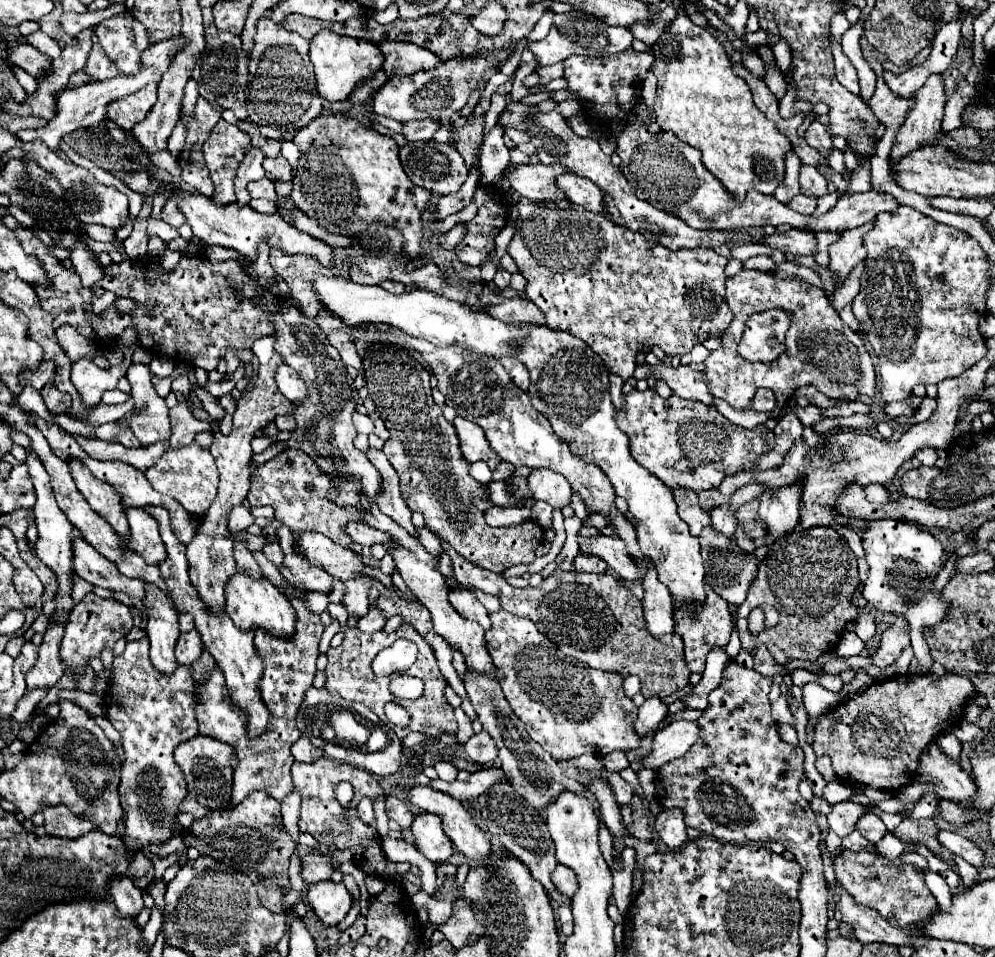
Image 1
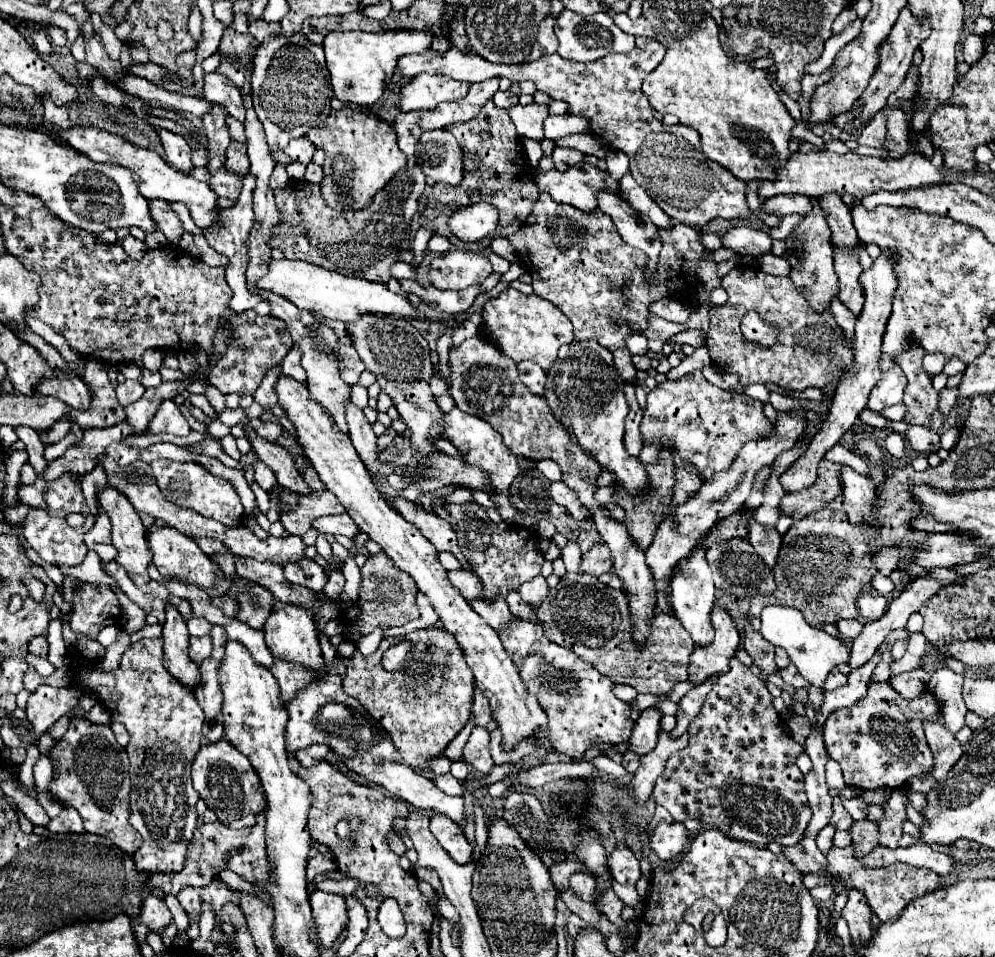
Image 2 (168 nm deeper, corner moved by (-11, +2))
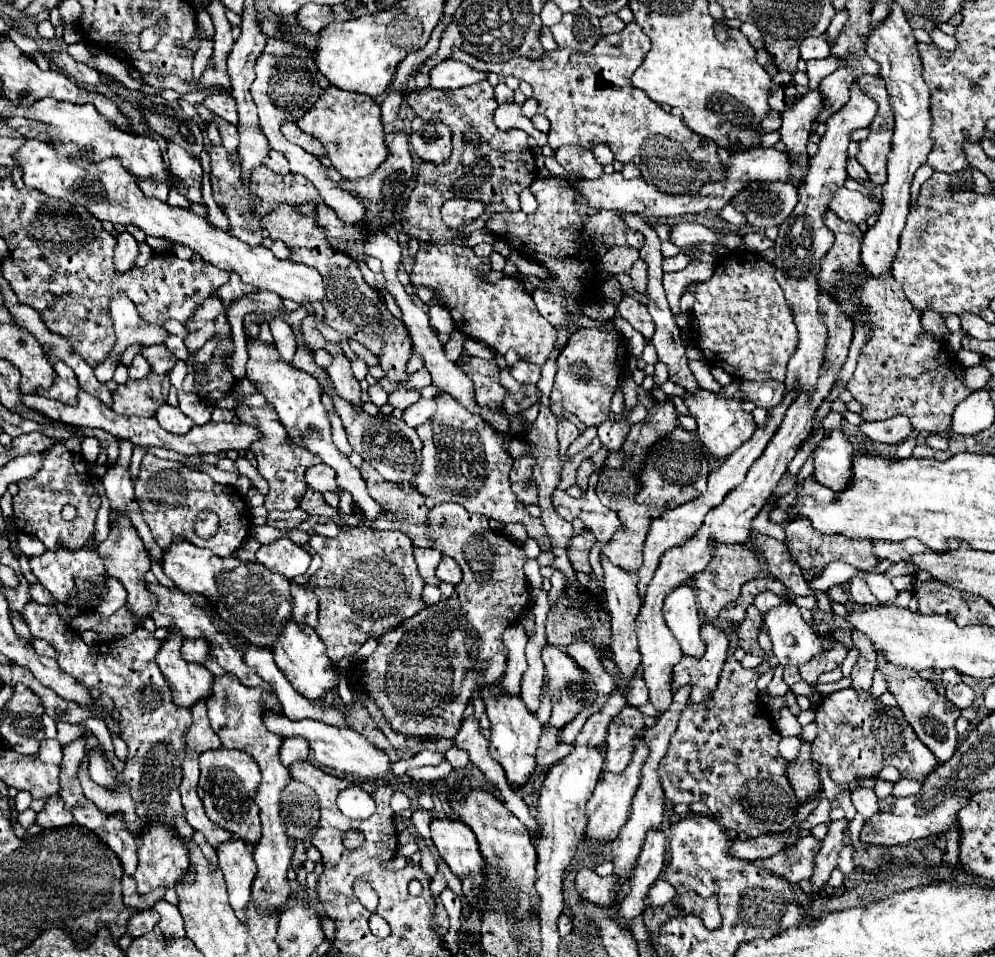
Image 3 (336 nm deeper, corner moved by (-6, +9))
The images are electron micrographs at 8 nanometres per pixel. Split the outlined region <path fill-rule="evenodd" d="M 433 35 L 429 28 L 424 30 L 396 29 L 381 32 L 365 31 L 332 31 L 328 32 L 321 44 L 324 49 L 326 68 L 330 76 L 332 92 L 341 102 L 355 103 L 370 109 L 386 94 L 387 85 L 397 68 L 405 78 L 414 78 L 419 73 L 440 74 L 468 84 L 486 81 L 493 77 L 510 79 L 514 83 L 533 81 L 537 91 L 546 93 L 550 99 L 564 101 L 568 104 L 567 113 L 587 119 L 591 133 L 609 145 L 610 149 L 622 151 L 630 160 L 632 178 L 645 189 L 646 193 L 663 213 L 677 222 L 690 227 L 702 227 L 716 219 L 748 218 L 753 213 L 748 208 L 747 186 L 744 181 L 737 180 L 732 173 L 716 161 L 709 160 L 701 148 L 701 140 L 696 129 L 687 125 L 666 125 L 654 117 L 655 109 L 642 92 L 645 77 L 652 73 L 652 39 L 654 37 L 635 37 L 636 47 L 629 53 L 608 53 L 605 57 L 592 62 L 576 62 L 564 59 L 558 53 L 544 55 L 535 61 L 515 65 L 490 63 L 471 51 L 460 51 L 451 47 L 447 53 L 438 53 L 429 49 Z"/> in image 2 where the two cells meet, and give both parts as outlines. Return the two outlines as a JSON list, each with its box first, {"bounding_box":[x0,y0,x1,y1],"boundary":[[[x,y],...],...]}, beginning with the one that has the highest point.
[{"bounding_box":[321,29,433,109],"boundary":[[[396,29],[381,32],[332,31],[321,44],[332,92],[341,102],[355,103],[370,109],[386,94],[387,85],[394,75],[397,62],[404,55],[420,54],[429,49],[433,35],[424,30]]]},{"bounding_box":[397,37,753,227],"boundary":[[[635,37],[636,47],[629,53],[608,53],[605,57],[592,62],[576,62],[564,59],[558,53],[544,55],[535,61],[515,65],[501,65],[490,63],[471,51],[460,51],[451,47],[447,53],[438,53],[427,49],[424,53],[404,55],[397,62],[397,69],[402,71],[405,78],[414,78],[419,73],[440,74],[468,84],[486,81],[493,77],[510,79],[514,83],[533,81],[537,91],[546,93],[550,99],[564,101],[568,104],[567,113],[587,119],[591,133],[609,145],[610,149],[622,151],[630,160],[632,178],[645,189],[646,193],[663,213],[677,222],[690,227],[702,227],[716,219],[748,218],[753,213],[748,208],[747,186],[744,181],[737,180],[732,173],[716,161],[709,160],[701,148],[701,140],[696,129],[687,125],[666,125],[662,120],[654,117],[655,109],[642,92],[645,77],[652,73],[652,39],[654,37]]]}]

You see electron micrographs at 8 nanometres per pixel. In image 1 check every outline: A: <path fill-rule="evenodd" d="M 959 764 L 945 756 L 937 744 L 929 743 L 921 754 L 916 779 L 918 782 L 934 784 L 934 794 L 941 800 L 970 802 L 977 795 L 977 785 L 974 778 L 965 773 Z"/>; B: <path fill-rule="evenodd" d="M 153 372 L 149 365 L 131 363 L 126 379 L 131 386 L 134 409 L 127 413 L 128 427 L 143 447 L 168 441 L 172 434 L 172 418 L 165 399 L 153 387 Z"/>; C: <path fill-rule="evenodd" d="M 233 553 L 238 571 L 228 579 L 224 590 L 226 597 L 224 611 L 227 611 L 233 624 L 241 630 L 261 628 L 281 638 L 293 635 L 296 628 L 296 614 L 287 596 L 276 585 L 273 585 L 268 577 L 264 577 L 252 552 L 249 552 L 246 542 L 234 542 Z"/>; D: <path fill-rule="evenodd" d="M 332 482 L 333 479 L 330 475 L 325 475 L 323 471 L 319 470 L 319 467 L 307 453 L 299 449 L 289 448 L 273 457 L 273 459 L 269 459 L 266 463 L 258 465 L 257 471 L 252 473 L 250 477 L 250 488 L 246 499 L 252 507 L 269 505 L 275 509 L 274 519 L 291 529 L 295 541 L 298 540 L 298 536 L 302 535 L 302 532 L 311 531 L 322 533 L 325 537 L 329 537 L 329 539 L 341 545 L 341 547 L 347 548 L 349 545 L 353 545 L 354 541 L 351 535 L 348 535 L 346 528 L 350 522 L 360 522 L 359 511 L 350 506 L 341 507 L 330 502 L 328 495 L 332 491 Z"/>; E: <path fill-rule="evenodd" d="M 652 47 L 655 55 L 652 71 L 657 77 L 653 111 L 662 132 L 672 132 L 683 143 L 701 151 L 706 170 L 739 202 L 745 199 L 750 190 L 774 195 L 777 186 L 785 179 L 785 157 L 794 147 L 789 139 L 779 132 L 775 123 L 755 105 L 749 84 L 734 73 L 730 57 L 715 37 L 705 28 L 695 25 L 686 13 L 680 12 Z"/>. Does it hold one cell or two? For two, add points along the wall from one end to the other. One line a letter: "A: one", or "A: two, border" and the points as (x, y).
A: one
B: one
C: two, border (238, 570), (245, 570), (257, 578), (264, 577)
D: one
E: one

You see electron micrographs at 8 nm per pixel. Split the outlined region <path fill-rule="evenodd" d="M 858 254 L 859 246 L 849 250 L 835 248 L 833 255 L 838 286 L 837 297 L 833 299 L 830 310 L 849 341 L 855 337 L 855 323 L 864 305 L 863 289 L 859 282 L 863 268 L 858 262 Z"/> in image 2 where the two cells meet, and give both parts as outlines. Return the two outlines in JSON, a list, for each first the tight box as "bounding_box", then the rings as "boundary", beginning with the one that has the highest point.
[{"bounding_box":[833,246,864,318],"boundary":[[[859,246],[843,250],[835,248],[833,261],[836,276],[838,277],[837,296],[841,304],[853,313],[855,318],[862,313],[864,305],[864,294],[861,288],[859,277],[863,271],[860,267]]]},{"bounding_box":[830,296,857,341],"boundary":[[[838,296],[833,299],[830,310],[832,311],[832,315],[834,315],[834,320],[838,323],[838,327],[844,331],[844,335],[846,335],[849,341],[853,341],[857,318],[853,316],[853,313],[847,307],[841,304]]]}]

